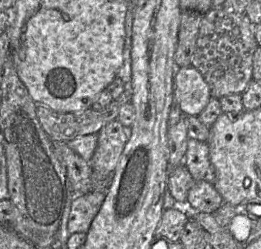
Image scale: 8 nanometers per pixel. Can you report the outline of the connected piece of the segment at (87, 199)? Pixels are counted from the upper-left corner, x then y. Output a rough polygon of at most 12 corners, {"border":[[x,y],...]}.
{"border":[[91,191],[71,204],[68,233],[87,233],[106,196]]}

